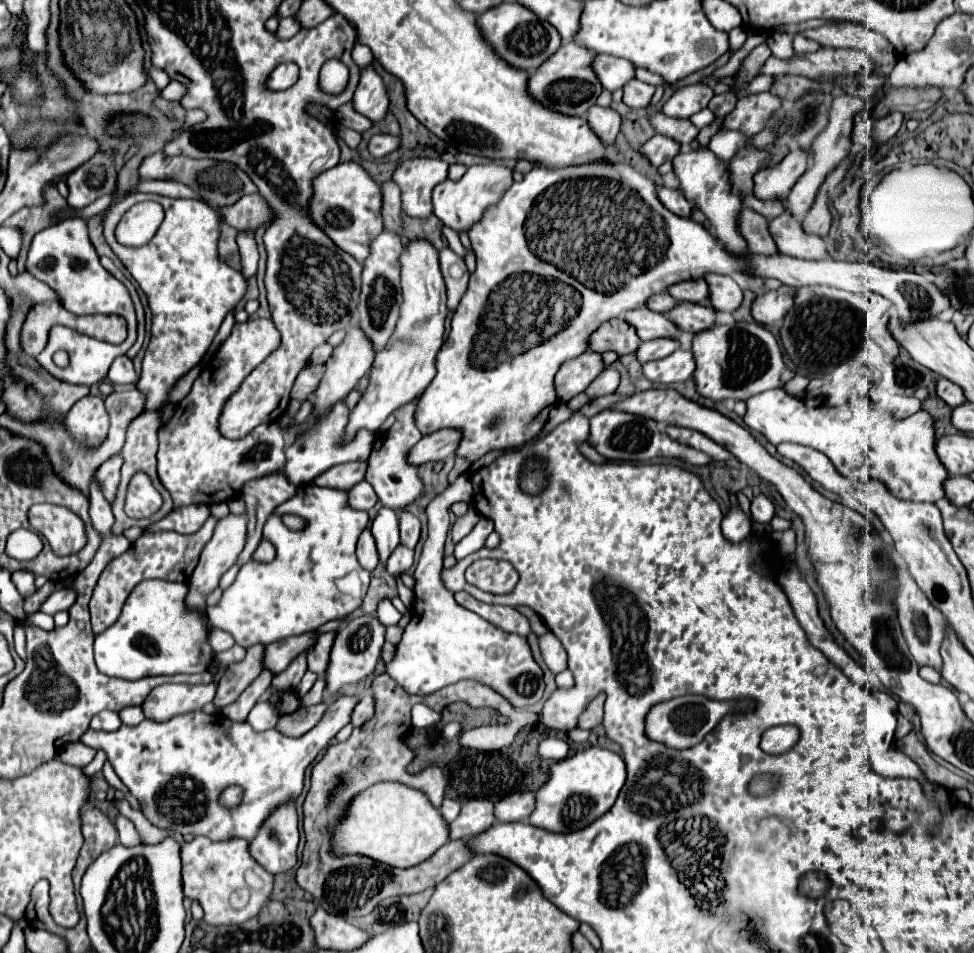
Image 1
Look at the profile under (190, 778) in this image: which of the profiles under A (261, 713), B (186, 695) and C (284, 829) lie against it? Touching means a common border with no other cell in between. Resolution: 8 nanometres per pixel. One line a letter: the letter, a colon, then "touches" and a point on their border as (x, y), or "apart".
A: touches (254, 728)
B: touches (172, 717)
C: touches (269, 815)

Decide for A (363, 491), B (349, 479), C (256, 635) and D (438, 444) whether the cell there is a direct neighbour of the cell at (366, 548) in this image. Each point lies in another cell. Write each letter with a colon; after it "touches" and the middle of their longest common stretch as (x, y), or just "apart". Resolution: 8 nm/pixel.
A: apart
B: apart
C: touches (356, 554)
D: apart

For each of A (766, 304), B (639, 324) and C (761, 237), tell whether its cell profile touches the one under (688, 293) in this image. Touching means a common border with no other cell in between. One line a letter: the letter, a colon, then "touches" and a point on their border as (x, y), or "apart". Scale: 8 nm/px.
A: apart
B: apart
C: apart

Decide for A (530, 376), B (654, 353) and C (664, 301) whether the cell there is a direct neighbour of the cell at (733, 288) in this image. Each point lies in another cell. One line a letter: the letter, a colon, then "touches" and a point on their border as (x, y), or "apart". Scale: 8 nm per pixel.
A: touches (717, 273)
B: apart
C: apart

